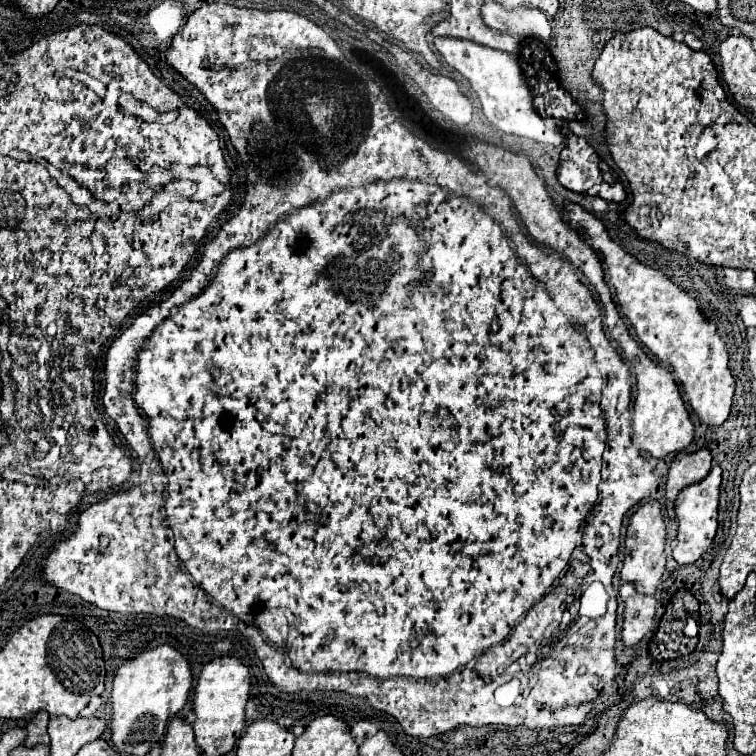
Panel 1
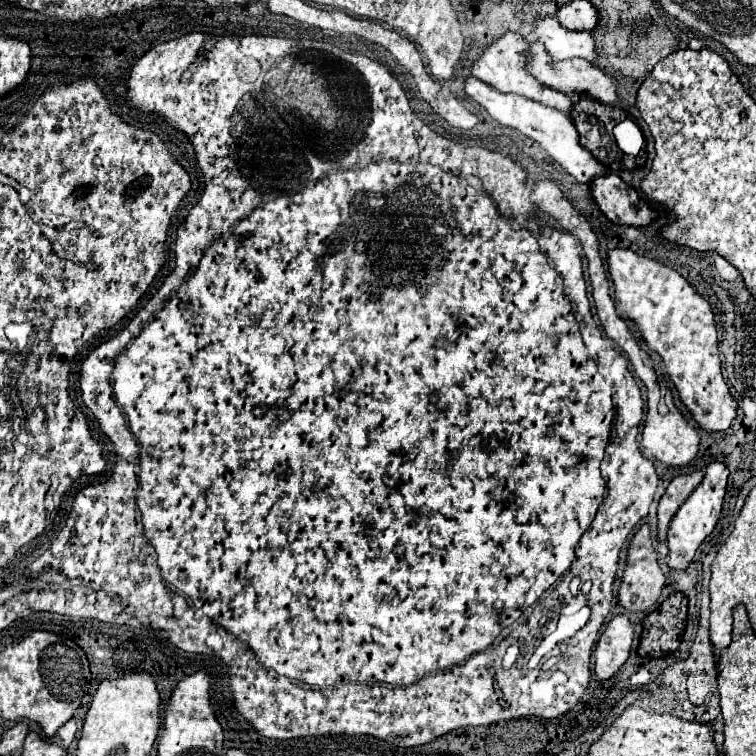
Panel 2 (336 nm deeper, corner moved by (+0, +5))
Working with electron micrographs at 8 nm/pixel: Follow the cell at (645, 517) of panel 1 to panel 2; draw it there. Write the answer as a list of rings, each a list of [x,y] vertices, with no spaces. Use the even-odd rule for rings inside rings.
[[[642,524],[638,528],[638,532],[634,534],[630,546],[628,546],[622,584],[618,588],[618,602],[620,602],[620,606],[624,610],[628,610],[628,612],[644,612],[658,600],[666,578],[664,578],[664,574],[662,574],[662,570],[660,570],[656,560],[658,560],[658,554],[654,552],[654,546],[652,546],[650,528],[648,528],[648,524]]]

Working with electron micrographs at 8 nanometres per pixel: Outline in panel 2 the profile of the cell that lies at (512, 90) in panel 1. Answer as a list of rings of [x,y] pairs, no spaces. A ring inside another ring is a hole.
[[[470,76],[466,78],[466,94],[476,100],[480,106],[486,108],[486,112],[496,120],[500,122],[502,126],[508,126],[508,128],[514,128],[514,130],[520,130],[524,136],[536,140],[568,174],[572,174],[580,184],[590,184],[594,178],[606,174],[606,166],[596,160],[592,156],[592,152],[588,152],[584,146],[580,146],[578,142],[578,132],[572,124],[572,120],[556,110],[556,108],[548,108],[540,102],[534,102],[534,100],[528,100],[520,94],[502,94],[494,88],[490,88],[488,84],[480,82],[478,78]]]

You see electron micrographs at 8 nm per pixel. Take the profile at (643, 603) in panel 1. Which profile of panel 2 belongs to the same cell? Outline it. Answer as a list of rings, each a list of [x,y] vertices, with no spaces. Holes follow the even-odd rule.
[[[614,616],[608,628],[602,632],[594,648],[594,674],[600,682],[610,680],[628,660],[632,636],[634,630],[626,616]]]

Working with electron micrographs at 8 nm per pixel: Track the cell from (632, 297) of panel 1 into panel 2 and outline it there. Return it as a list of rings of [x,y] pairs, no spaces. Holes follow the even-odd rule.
[[[622,248],[610,250],[608,264],[610,264],[612,280],[614,280],[614,296],[620,304],[620,310],[624,312],[624,316],[628,316],[638,326],[648,348],[652,348],[654,352],[658,352],[662,356],[666,372],[670,374],[670,378],[680,394],[680,400],[690,410],[696,424],[706,432],[728,430],[736,416],[738,406],[736,406],[736,400],[730,396],[730,390],[720,374],[718,338],[716,338],[716,324],[714,324],[714,314],[712,314],[710,304],[702,296],[698,296],[694,292],[694,288],[676,270],[672,270],[652,258],[638,256],[632,250],[622,250]],[[662,324],[668,326],[668,332],[664,332],[664,334],[658,330]]]

